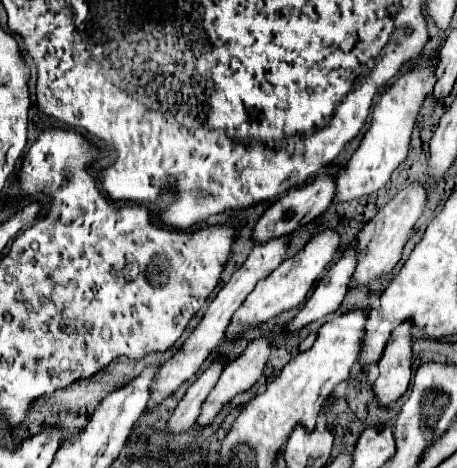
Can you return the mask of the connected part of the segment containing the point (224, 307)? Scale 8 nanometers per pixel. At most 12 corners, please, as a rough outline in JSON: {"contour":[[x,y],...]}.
{"contour":[[287,238],[255,246],[161,366],[147,408],[217,348],[235,310],[283,262]]}

